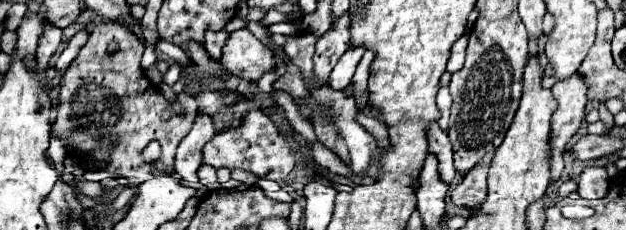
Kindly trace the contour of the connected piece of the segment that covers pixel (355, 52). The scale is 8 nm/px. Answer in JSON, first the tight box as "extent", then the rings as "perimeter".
{"extent":[329,47,365,89],"perimeter":[[[363,47],[347,49],[347,53],[339,59],[339,63],[335,65],[335,69],[331,73],[331,79],[329,79],[331,89],[345,89],[351,83],[351,77],[355,73],[355,69],[357,69],[363,53],[365,53]]]}

